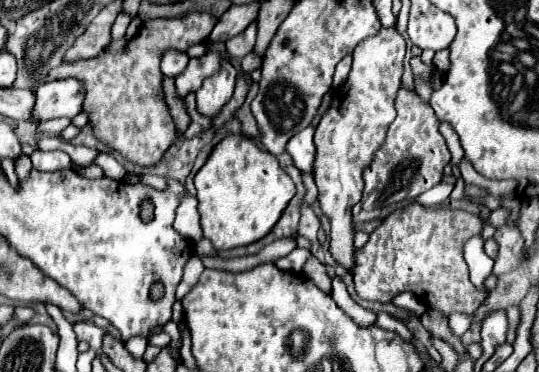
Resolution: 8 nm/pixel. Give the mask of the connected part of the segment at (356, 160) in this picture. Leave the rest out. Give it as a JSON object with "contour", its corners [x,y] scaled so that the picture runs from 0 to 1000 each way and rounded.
{"contour":[[[705,75],[698,97],[668,113],[653,145],[657,167],[646,215],[620,242],[616,285],[586,339],[586,425],[579,468],[590,500],[597,575],[612,591],[612,683],[620,704],[642,726],[657,720],[653,554],[672,532],[672,462],[690,435],[690,414],[705,398],[720,339],[735,317],[731,263],[746,226],[750,140],[753,113],[735,75]]]}

